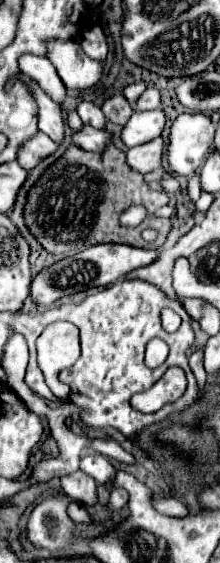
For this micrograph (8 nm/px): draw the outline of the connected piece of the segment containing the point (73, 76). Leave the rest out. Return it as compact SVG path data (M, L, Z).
M46 41L46 57L50 59L58 77L68 89L88 89L100 79L100 63L86 57L80 45L74 41Z

